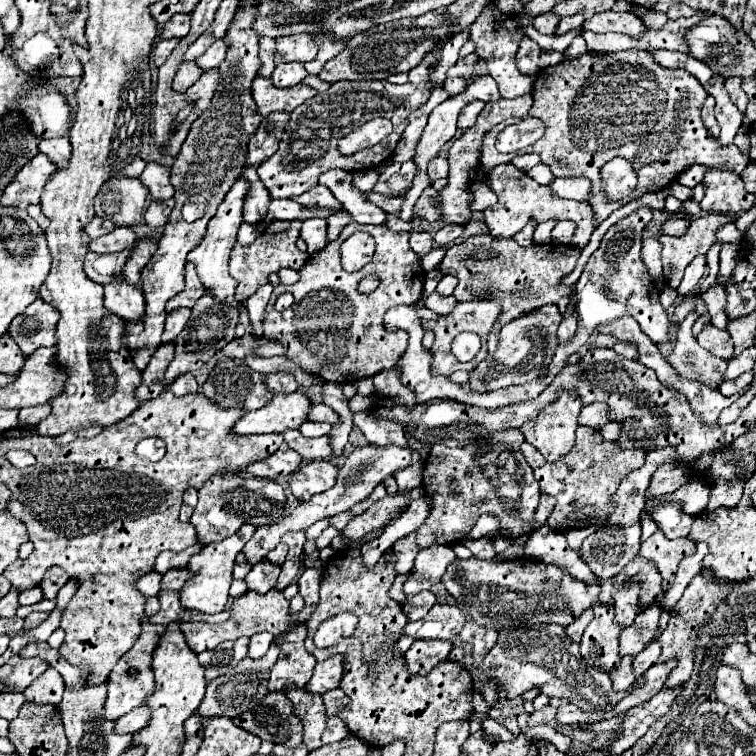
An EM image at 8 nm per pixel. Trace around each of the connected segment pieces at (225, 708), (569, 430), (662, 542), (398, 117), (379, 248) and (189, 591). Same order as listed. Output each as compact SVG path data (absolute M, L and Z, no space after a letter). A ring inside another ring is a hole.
M274 642L268 650L268 654L264 658L244 658L238 666L234 666L228 674L208 682L206 688L206 696L198 708L198 714L202 716L228 716L228 718L236 718L238 714L244 714L246 710L252 710L266 694L268 694L268 674L270 674L270 666L274 666L274 662L278 660L278 642Z
M562 392L558 402L546 406L536 420L526 422L520 430L526 442L530 442L548 462L552 462L572 450L580 410L582 402L576 392Z
M660 530L654 532L648 540L644 540L642 548L640 548L640 556L648 558L648 560L652 558L654 566L662 574L662 588L664 590L668 590L672 586L678 564L694 552L696 552L696 548L690 538L668 540Z
M434 50L434 54L430 54L430 58L422 60L414 70L410 70L410 78L402 86L390 84L390 82L378 82L378 80L370 80L370 82L340 80L340 82L334 82L330 90L326 90L326 92L310 98L310 102L304 102L302 106L298 106L292 112L292 118L286 126L286 132L282 136L278 152L272 158L268 158L266 162L262 162L262 166L258 168L260 180L268 188L270 196L272 198L298 196L298 194L310 190L314 184L318 184L318 176L330 168L358 172L358 170L376 168L382 162L386 162L390 158L390 154L394 152L398 140L402 138L402 132L408 126L408 114L414 112L416 108L420 108L428 100L428 92L434 90L434 86L430 86L430 78L428 78L430 66L434 62L438 62L438 50ZM378 116L390 118L390 122L394 124L394 132L390 134L390 138L382 140L374 148L362 150L352 156L342 156L338 152L338 140L344 138L346 134L350 134L354 128L362 126L366 120L372 120Z
M352 220L342 230L338 240L328 242L324 250L308 258L296 284L280 284L274 288L264 318L264 338L282 342L282 346L286 346L286 356L292 362L296 362L302 370L318 374L326 382L348 384L366 376L374 376L382 370L390 370L406 352L408 338L404 330L388 332L382 324L382 318L392 306L414 306L414 302L420 300L424 286L424 270L420 266L420 258L410 248L408 238L408 232L392 232L386 226L364 226ZM356 230L364 230L374 236L376 254L360 272L350 274L340 264L338 248ZM366 276L376 276L380 284L374 292L360 294L358 284ZM282 292L292 292L294 304L284 312L276 312L274 302Z
M244 524L236 534L224 538L222 542L210 542L206 546L202 546L202 550L196 556L190 558L188 570L192 570L194 576L180 590L180 594L182 594L180 602L182 602L184 608L198 610L198 612L204 612L204 614L216 614L216 612L224 610L224 606L228 602L228 590L230 590L230 584L232 584L234 558L244 548L244 544L252 538L254 530L256 528L252 524Z

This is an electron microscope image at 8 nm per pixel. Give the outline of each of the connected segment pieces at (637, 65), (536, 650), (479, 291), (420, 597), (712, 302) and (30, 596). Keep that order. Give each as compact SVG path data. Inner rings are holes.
M628 50L628 52L612 52L606 58L598 58L596 54L564 58L560 64L540 72L534 84L534 104L530 108L530 116L540 118L546 126L546 132L538 142L534 142L524 150L518 150L516 154L538 154L542 164L546 164L552 170L552 174L558 178L572 178L572 176L590 178L592 180L590 206L596 212L598 222L602 222L628 200L670 186L672 182L678 180L678 176L686 168L694 164L704 164L716 170L734 170L736 174L742 174L750 158L742 154L734 144L722 146L718 138L710 138L710 132L700 120L700 108L706 96L708 94L702 88L702 84L696 78L692 78L686 70L662 68L660 64L654 62L654 58L648 52ZM616 156L626 158L638 176L638 186L624 200L610 200L604 194L600 178L602 166Z
M542 624L534 628L504 628L498 632L496 646L486 654L482 666L472 672L474 688L482 686L486 678L494 678L508 698L516 698L526 690L538 686L544 694L568 698L580 710L590 712L610 704L608 684L610 676L596 670L580 658L578 644L572 642L566 630L558 624Z
M478 234L466 240L464 244L456 244L448 248L444 260L440 262L440 270L444 274L452 274L458 278L458 286L454 290L454 298L458 302L486 300L486 298L498 300L502 306L498 324L504 326L526 312L538 310L540 306L546 306L546 304L558 304L560 298L574 294L574 286L564 286L562 278L574 270L578 256L580 252L574 246L558 246L558 244L520 246L512 238L492 238L488 234ZM480 246L496 250L498 258L492 258L486 262L464 258L466 254L478 250Z
M426 590L426 592L420 592L420 594L414 594L414 596L408 596L408 602L402 606L402 610L406 612L408 620L420 620L426 616L426 612L436 604L436 596Z
M714 284L710 290L706 290L702 294L702 300L708 306L708 314L710 314L710 322L716 328L726 328L728 324L728 316L726 316L726 294L724 294L724 286L722 284Z
M36 586L36 588L30 588L30 590L24 590L22 594L20 594L20 604L36 604L36 602L40 602L40 600L44 600L44 594L42 594L42 590L40 590L40 586Z

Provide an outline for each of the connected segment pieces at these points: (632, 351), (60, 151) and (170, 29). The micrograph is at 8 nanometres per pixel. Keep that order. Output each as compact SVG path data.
M616 342L616 346L614 346L614 352L622 354L622 356L624 356L624 358L628 358L628 360L636 360L636 358L638 358L638 348L636 348L634 344Z
M66 136L50 138L50 140L40 140L40 152L44 152L58 168L66 168L72 154L72 146Z
M174 14L162 28L162 38L184 38L190 30L190 16L188 14Z

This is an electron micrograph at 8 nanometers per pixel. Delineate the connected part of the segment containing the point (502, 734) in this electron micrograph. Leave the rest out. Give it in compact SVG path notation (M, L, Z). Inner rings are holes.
M486 716L484 718L484 722L482 722L482 728L486 730L486 734L490 734L490 736L496 736L498 740L508 740L508 742L512 742L512 740L516 740L514 736L506 736L508 734L508 730L504 730L502 728L502 724L498 724L498 722L494 722L490 716Z

